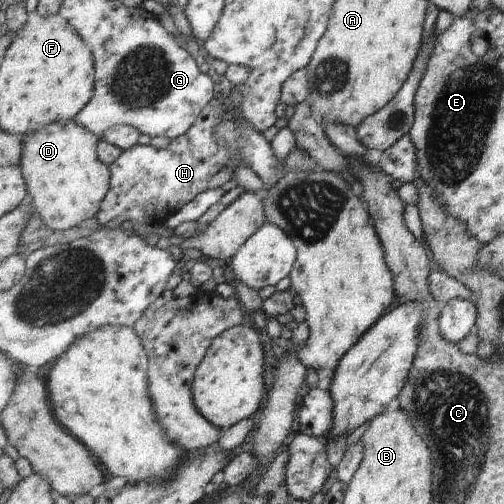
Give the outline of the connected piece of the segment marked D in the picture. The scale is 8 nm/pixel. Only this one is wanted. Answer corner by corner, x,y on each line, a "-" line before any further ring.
75,119
54,122
25,137
19,165
28,182
29,201
35,212
39,213
45,224
54,231
72,229
100,212
102,202
110,189
112,172
110,165
105,164
97,154
99,142
100,138
95,133
81,126

